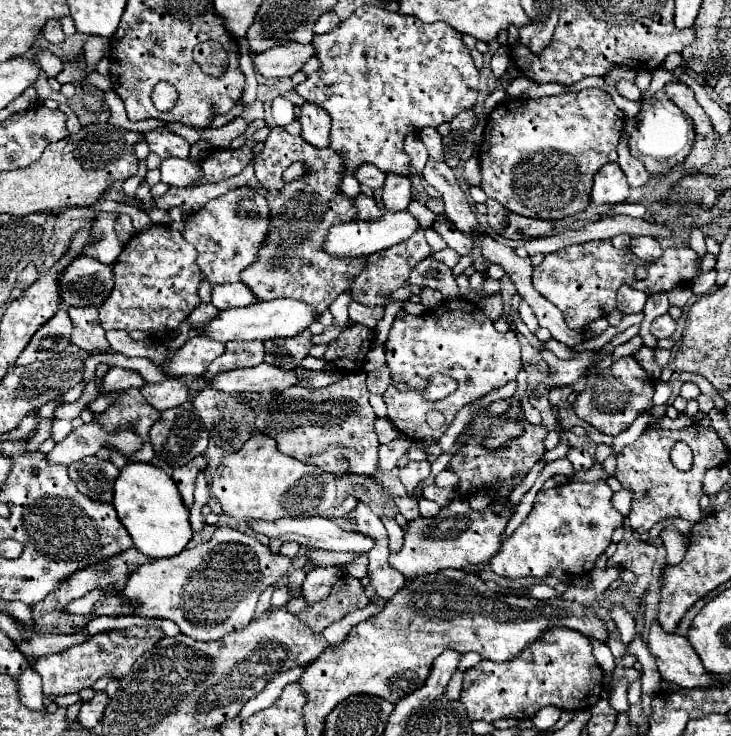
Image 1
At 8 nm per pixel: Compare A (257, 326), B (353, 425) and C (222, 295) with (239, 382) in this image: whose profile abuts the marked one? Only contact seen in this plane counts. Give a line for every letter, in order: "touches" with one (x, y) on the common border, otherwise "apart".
A: apart
B: touches (281, 390)
C: apart

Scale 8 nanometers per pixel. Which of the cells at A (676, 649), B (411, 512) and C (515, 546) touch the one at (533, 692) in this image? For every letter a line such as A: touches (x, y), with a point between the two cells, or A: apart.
A: apart
B: apart
C: apart

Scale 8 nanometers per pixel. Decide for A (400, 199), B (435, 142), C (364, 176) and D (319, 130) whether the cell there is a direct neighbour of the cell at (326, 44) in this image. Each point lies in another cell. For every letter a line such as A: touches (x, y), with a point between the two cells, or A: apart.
A: touches (398, 174)
B: touches (427, 126)
C: touches (364, 164)
D: touches (328, 117)

